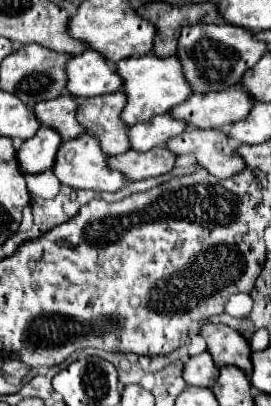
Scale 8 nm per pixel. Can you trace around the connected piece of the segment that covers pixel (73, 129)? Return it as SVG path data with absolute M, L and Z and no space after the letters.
M61 94L59 98L43 100L43 102L37 102L33 106L35 118L43 126L49 126L55 132L59 132L59 136L63 140L73 140L83 132L81 124L77 124L75 110L77 110L75 98L69 94Z

